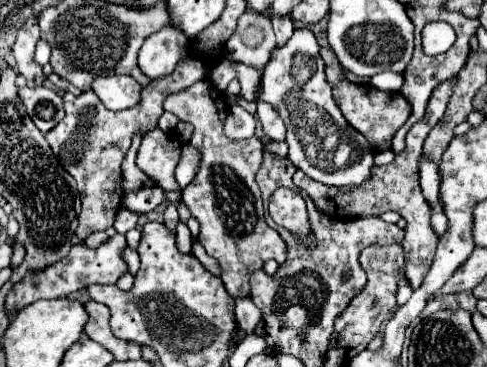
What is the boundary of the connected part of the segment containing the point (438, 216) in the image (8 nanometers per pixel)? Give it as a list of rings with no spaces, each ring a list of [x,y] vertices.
[[[434,211],[431,216],[431,225],[438,236],[442,236],[448,228],[448,219],[442,211]]]

